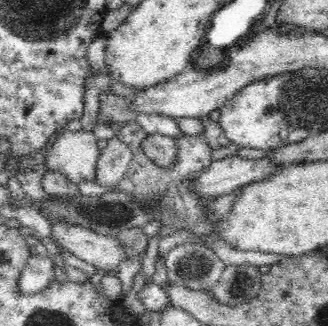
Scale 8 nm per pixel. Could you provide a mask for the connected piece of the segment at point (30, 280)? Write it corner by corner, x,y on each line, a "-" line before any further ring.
33,256
22,269
18,286
26,294
44,292
56,282
56,262
54,257

